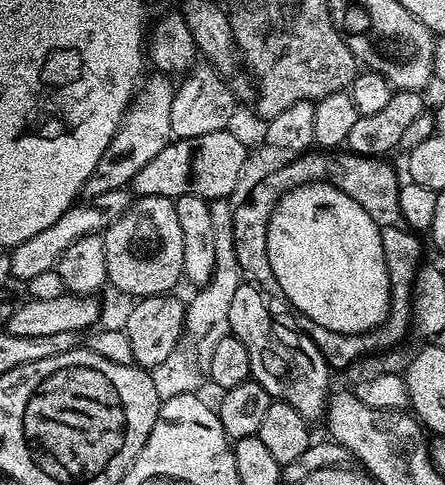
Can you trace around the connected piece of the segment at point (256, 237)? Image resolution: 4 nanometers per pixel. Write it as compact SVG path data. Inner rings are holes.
M313 149L304 158L297 157L292 161L294 163L271 172L269 179L259 180L246 193L245 200L233 207L235 254L246 284L257 287L270 300L282 298L279 281L275 281L275 273L271 273L271 261L267 259L267 225L271 213L277 207L279 193L300 187L306 182L307 176L313 181L332 183L347 193L352 200L358 201L381 228L380 239L384 243L385 251L405 251L405 255L418 255L421 259L424 258L425 249L419 241L420 236L406 228L406 221L400 212L401 179L397 177L396 171L385 163L387 161L384 158L375 155L354 155L348 149Z

